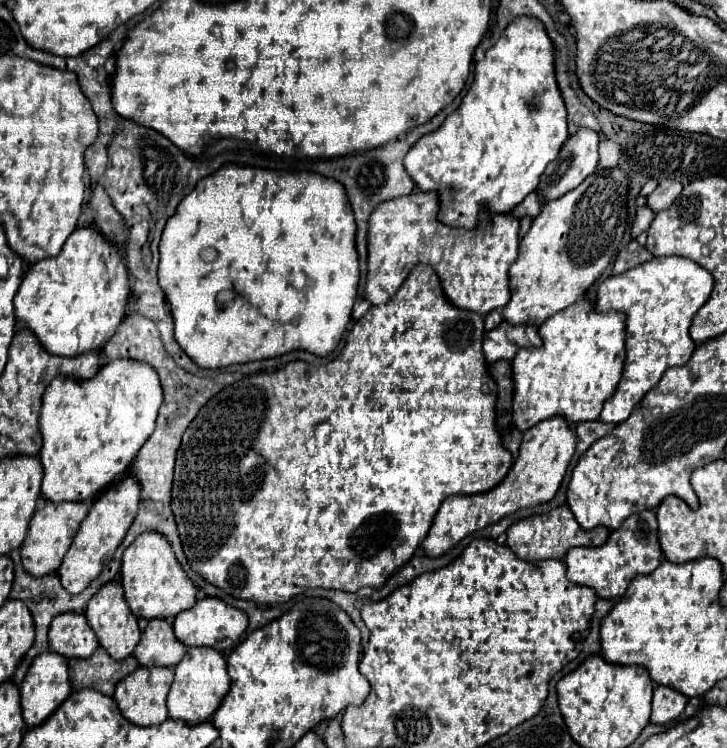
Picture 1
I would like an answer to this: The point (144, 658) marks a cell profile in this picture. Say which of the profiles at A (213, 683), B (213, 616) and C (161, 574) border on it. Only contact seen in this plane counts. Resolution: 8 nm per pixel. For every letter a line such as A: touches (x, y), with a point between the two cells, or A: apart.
A: touches (181, 659)
B: touches (177, 638)
C: touches (161, 618)

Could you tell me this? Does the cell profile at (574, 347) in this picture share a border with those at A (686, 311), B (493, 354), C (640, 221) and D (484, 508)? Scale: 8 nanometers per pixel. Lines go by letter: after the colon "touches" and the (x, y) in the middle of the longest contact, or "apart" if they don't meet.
A: touches (624, 347)
B: touches (540, 339)
C: apart
D: touches (550, 418)

